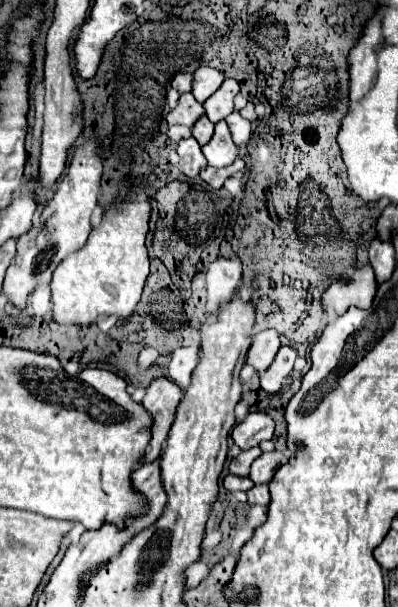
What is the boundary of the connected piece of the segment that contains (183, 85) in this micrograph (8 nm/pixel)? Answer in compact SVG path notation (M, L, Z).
M179 72L179 74L175 74L175 78L171 80L171 86L173 86L177 92L189 92L189 90L191 90L191 82L193 82L193 74L189 74L189 72Z

